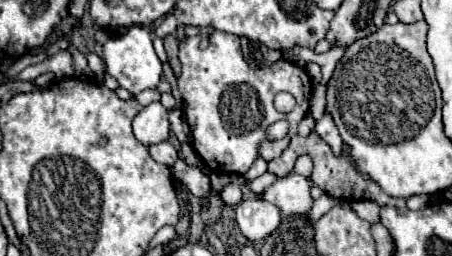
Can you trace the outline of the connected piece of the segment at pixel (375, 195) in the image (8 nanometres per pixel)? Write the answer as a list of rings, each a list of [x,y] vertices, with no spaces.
[[[312,133],[312,135],[308,135],[308,137],[298,137],[298,135],[294,135],[294,137],[292,137],[292,143],[288,145],[288,149],[286,149],[280,157],[272,159],[270,163],[266,163],[262,157],[258,157],[258,159],[252,163],[252,167],[246,171],[244,179],[246,179],[246,183],[250,183],[252,179],[256,179],[256,177],[260,177],[262,173],[266,173],[266,169],[270,169],[272,173],[276,173],[278,177],[286,177],[286,175],[292,173],[294,159],[296,159],[298,155],[302,155],[302,153],[308,153],[308,155],[312,157],[312,161],[314,161],[314,183],[316,183],[320,189],[324,189],[328,195],[332,195],[332,197],[336,197],[336,199],[342,199],[342,201],[348,201],[348,203],[360,201],[360,199],[370,199],[370,201],[376,201],[376,203],[380,203],[380,205],[390,205],[390,207],[404,207],[404,205],[406,205],[404,199],[394,199],[394,197],[386,195],[372,179],[368,179],[366,175],[362,175],[362,173],[352,165],[352,159],[350,159],[346,153],[344,153],[342,157],[334,157],[334,153],[330,151],[328,143],[326,143],[322,137],[318,137],[316,133]]]

